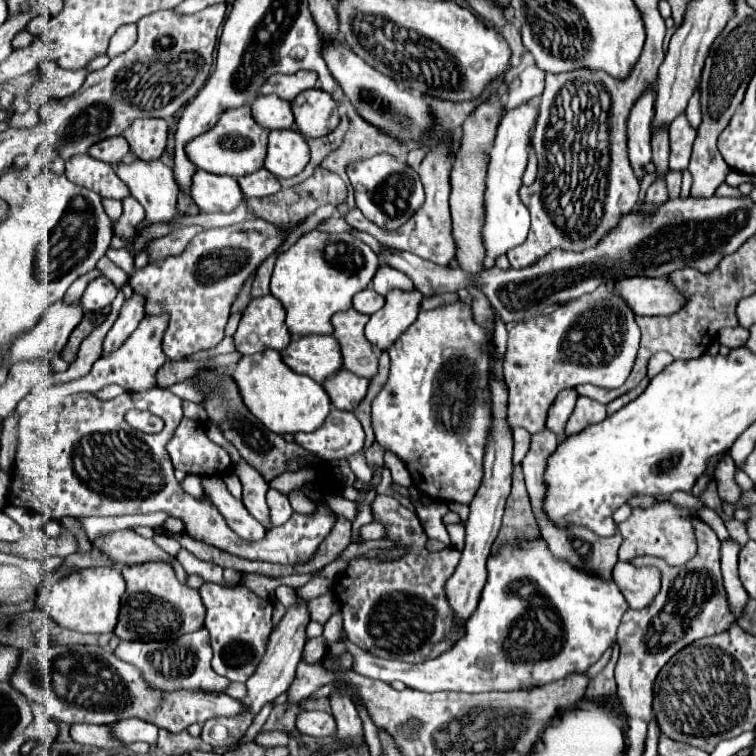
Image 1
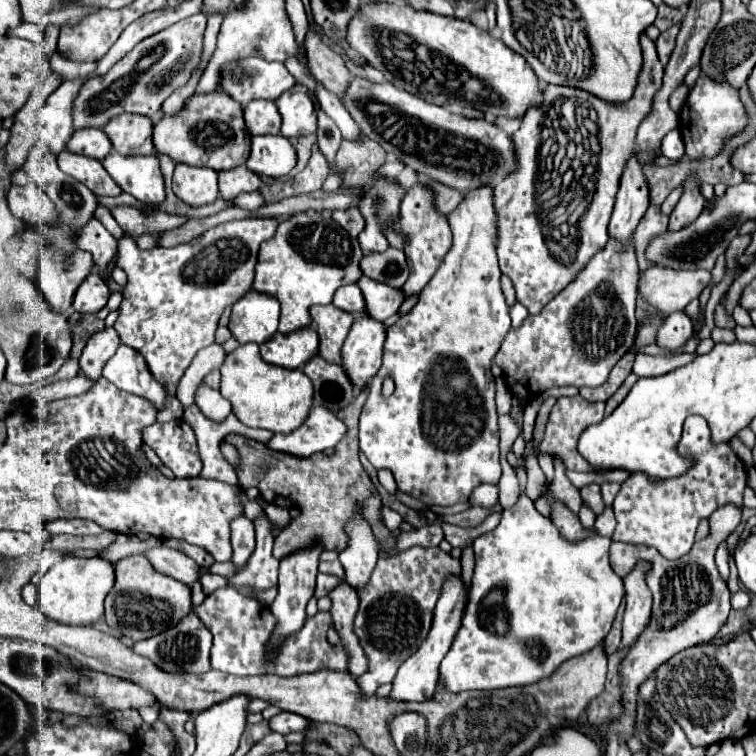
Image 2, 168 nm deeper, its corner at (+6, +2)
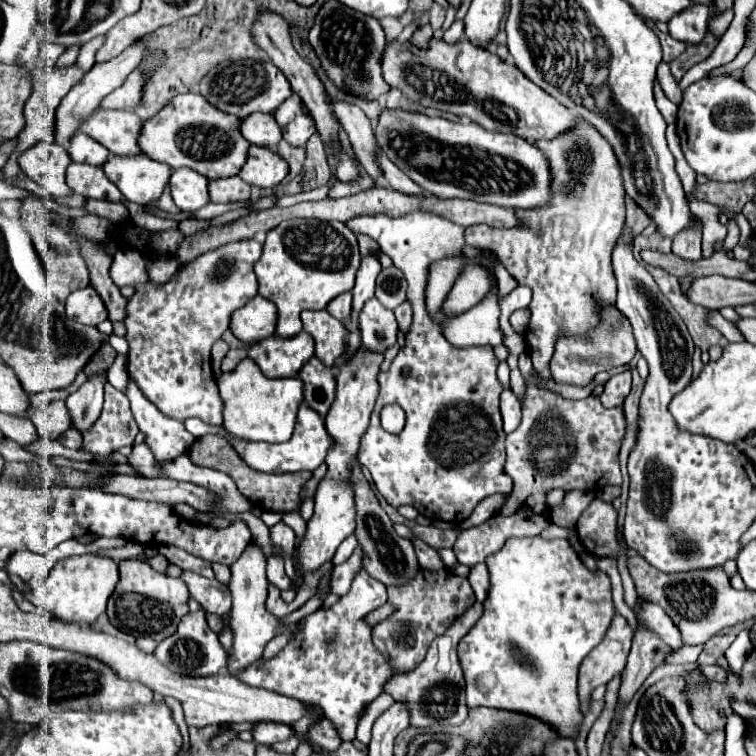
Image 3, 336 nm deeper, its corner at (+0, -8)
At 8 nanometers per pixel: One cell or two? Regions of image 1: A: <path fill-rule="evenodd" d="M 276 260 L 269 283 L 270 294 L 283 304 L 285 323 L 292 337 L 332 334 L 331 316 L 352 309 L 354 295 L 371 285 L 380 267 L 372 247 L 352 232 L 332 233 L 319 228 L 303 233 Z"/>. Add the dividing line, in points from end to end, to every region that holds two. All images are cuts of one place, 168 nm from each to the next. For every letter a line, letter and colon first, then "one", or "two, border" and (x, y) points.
A: one

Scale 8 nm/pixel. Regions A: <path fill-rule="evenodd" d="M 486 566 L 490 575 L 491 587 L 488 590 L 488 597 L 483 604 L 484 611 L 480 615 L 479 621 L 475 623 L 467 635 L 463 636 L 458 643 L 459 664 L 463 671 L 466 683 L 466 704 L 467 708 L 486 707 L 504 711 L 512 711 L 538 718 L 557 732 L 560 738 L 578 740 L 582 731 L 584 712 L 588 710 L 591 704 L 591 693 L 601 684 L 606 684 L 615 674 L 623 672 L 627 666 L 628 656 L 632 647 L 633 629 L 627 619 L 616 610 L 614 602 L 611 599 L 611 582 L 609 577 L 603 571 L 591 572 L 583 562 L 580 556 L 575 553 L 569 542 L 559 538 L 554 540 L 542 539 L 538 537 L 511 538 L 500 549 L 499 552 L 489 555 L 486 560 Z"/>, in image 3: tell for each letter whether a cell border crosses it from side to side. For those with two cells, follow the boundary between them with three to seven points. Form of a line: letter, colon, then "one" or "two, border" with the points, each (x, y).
A: two, border (616, 610), (602, 638), (582, 659), (579, 665), (577, 693), (579, 707), (583, 712)

